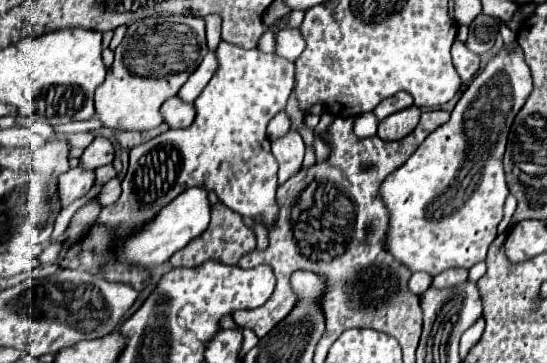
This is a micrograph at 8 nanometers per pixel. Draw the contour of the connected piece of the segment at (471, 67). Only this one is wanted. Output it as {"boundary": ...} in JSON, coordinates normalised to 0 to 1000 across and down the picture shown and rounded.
{"boundary":[[[832,113],[824,132],[824,152],[832,190],[843,212],[843,223],[857,223],[872,190],[876,190],[876,152],[861,146],[850,118]]]}

